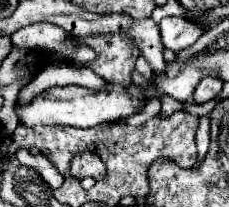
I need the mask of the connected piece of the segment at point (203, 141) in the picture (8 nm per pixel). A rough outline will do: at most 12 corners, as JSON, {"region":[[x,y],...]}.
{"region":[[209,115],[201,117],[197,129],[199,161],[209,149]]}

